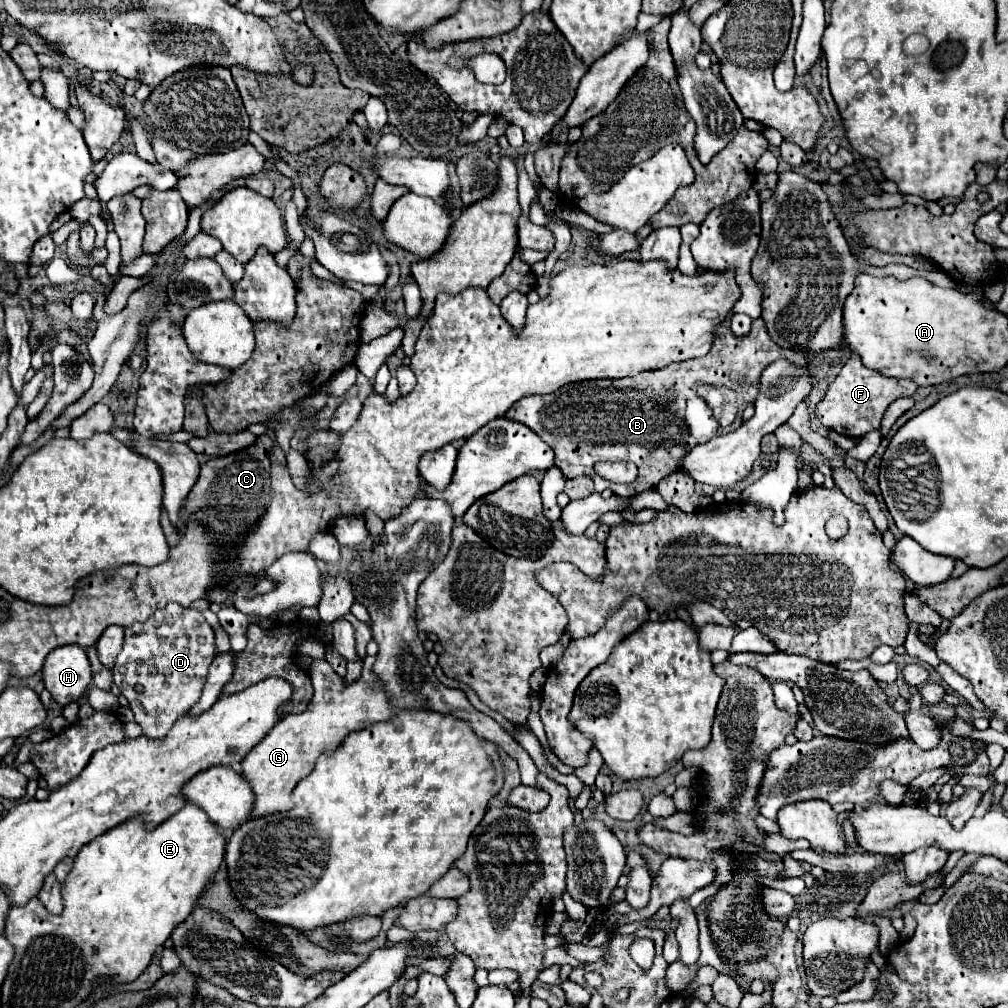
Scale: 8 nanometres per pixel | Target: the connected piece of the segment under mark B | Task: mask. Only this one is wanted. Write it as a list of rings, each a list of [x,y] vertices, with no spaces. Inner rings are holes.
[[[761,318],[753,322],[753,332],[743,338],[733,336],[733,332],[721,324],[715,332],[713,350],[705,358],[669,364],[661,370],[641,372],[633,378],[575,382],[551,394],[523,398],[509,408],[503,418],[529,426],[541,440],[545,440],[555,452],[555,466],[565,478],[577,478],[581,474],[591,476],[597,492],[611,490],[617,496],[631,498],[657,486],[661,478],[671,474],[669,468],[675,468],[693,448],[689,442],[691,436],[687,432],[683,408],[687,396],[693,396],[695,384],[727,386],[741,392],[745,402],[755,402],[761,372],[781,356],[795,360],[789,350],[777,346],[769,338]],[[731,372],[739,372],[743,380],[731,382]],[[601,460],[633,462],[639,468],[639,476],[635,482],[623,486],[603,480],[593,472],[593,466]]]

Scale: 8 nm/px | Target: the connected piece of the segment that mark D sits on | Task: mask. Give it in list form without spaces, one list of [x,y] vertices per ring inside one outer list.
[[[169,604],[145,622],[125,628],[125,644],[115,660],[113,674],[147,738],[165,738],[177,718],[185,716],[199,700],[215,656],[215,632],[193,608]]]

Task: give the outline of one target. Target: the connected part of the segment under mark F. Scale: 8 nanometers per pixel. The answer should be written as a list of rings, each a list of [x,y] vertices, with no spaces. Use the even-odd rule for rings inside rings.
[[[851,354],[837,378],[831,382],[823,400],[817,404],[815,416],[825,428],[831,428],[847,438],[863,438],[867,432],[873,432],[881,426],[881,418],[891,402],[901,396],[913,396],[915,390],[917,384],[913,380],[887,378],[871,368],[865,368],[859,354]]]

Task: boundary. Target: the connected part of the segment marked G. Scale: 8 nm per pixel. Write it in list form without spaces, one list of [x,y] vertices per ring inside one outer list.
[[[373,656],[363,658],[363,674],[349,686],[343,686],[343,678],[325,660],[313,660],[309,676],[313,680],[315,696],[303,714],[291,714],[279,720],[273,730],[245,756],[241,762],[241,774],[249,780],[255,802],[249,818],[261,818],[275,812],[287,812],[293,808],[291,792],[299,780],[303,780],[311,770],[321,752],[333,750],[339,742],[353,730],[363,730],[369,724],[385,722],[395,716],[381,682],[373,674]]]

